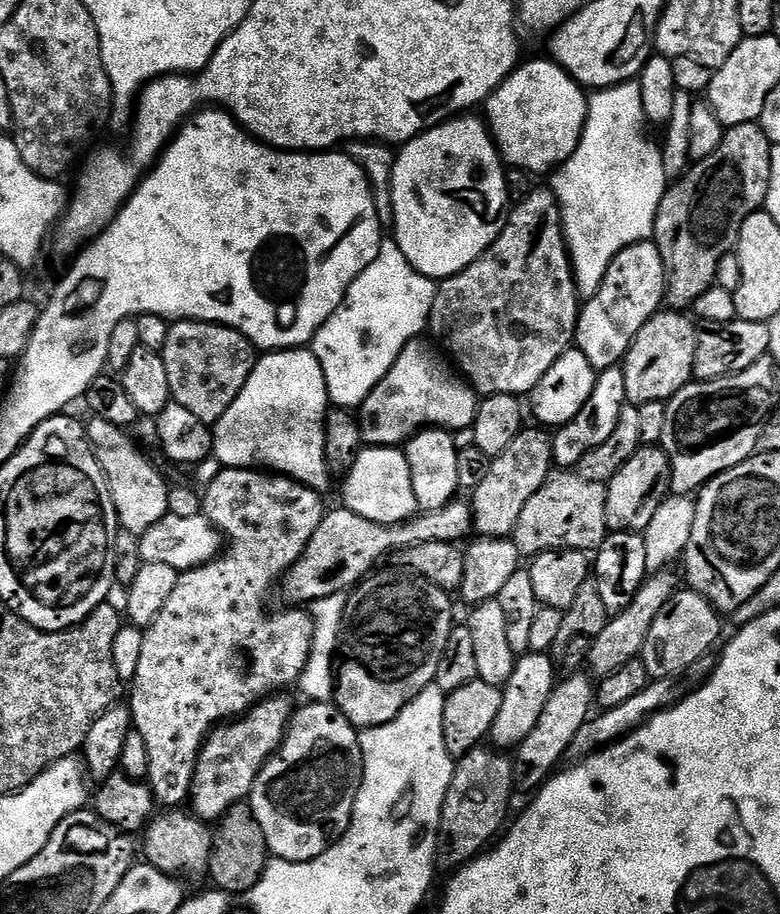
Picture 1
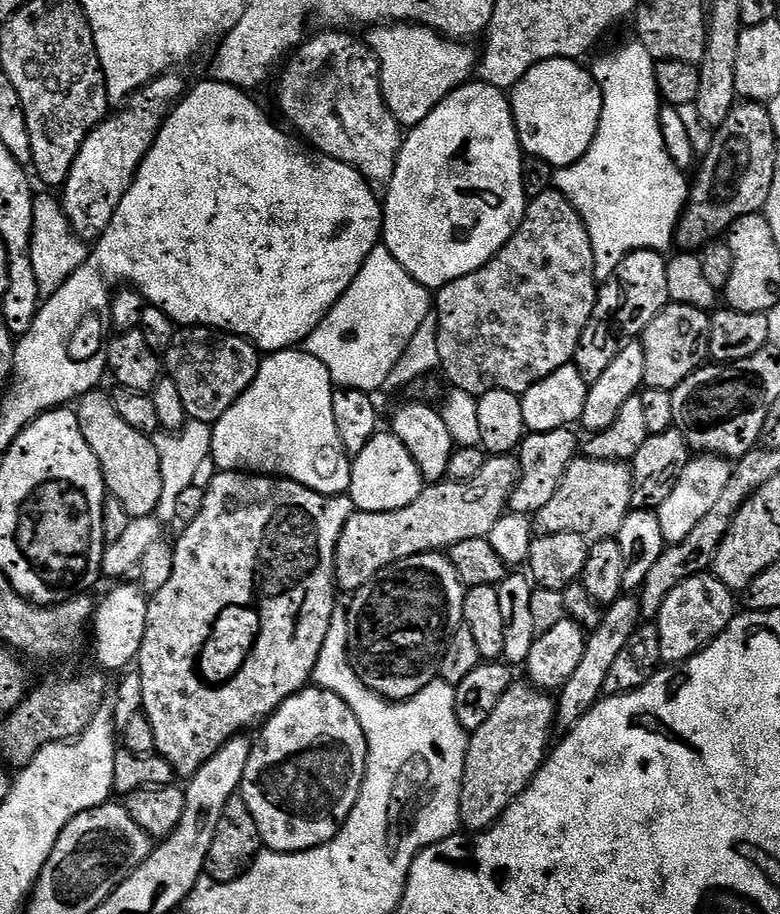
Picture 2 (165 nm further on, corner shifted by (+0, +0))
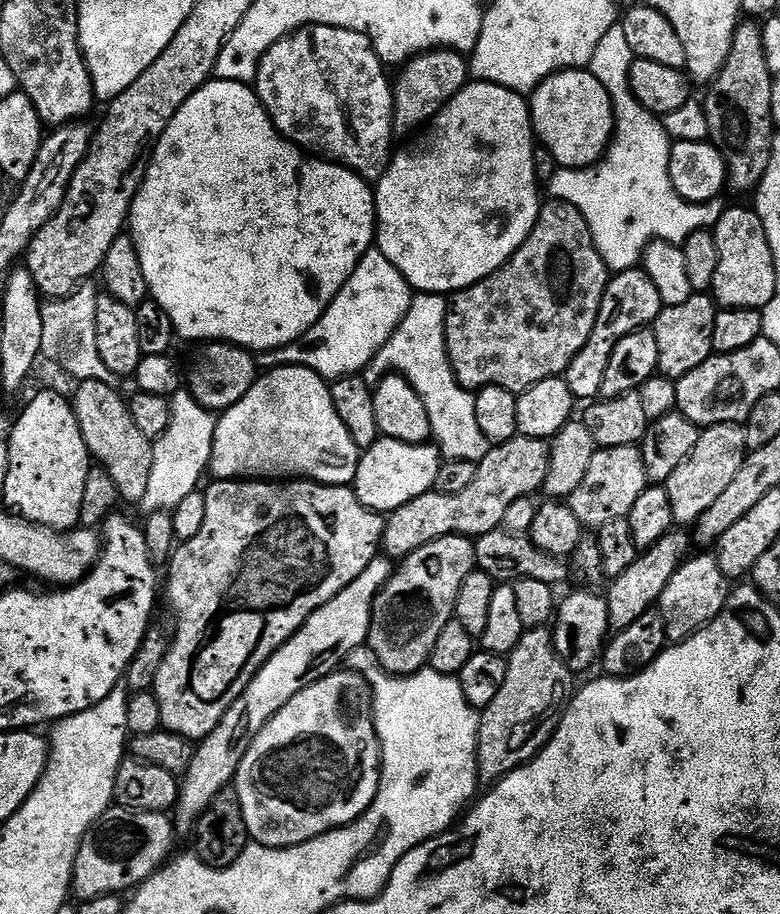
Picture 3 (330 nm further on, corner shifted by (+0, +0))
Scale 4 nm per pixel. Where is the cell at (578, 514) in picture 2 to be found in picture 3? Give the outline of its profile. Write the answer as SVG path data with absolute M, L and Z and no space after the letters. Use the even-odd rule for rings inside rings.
M636 444L622 446L604 446L590 458L590 467L586 470L586 478L582 478L578 490L569 496L568 507L578 514L581 525L588 530L599 530L606 522L614 522L627 518L630 510L634 510L634 502L650 487L650 481L644 469L644 456Z

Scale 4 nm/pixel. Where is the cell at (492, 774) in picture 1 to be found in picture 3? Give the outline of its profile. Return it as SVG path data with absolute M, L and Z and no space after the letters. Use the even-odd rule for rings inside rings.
M551 627L525 630L507 662L506 682L502 682L502 690L498 690L494 702L483 708L480 716L476 771L488 786L495 785L515 768L529 764L545 748L574 692L574 674L554 650Z

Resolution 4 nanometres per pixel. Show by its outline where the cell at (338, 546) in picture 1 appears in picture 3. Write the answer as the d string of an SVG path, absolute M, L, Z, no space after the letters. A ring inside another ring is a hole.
M516 435L504 444L489 447L486 458L476 465L474 480L461 493L431 490L387 517L382 552L388 558L403 558L422 546L447 536L475 538L490 534L503 525L506 510L518 498L532 496L544 487L546 470L550 470L549 441Z

